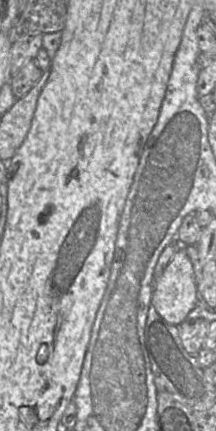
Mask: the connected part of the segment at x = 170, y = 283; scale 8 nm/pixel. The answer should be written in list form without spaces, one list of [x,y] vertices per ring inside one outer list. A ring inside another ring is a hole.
[[[184,247],[175,252],[159,280],[155,280],[151,305],[165,321],[178,326],[198,302],[194,264]]]

